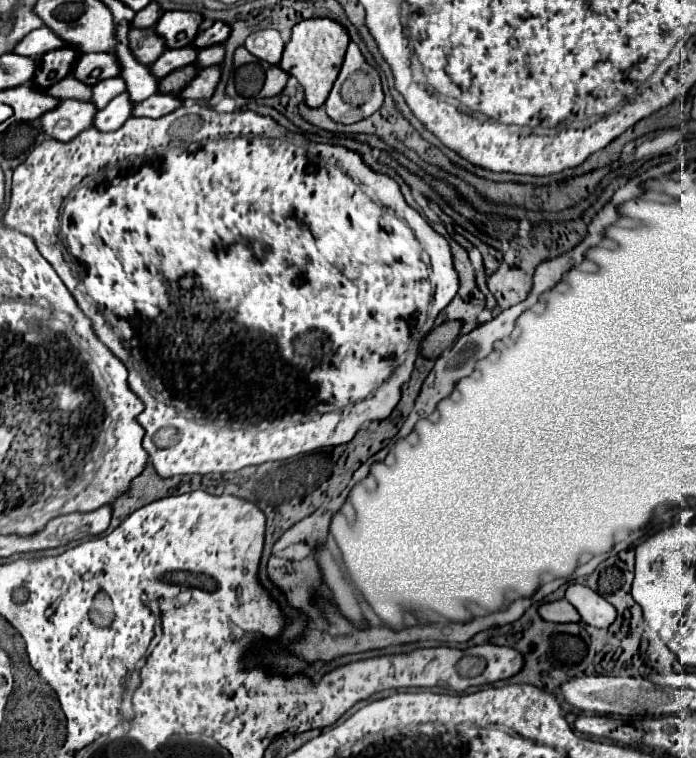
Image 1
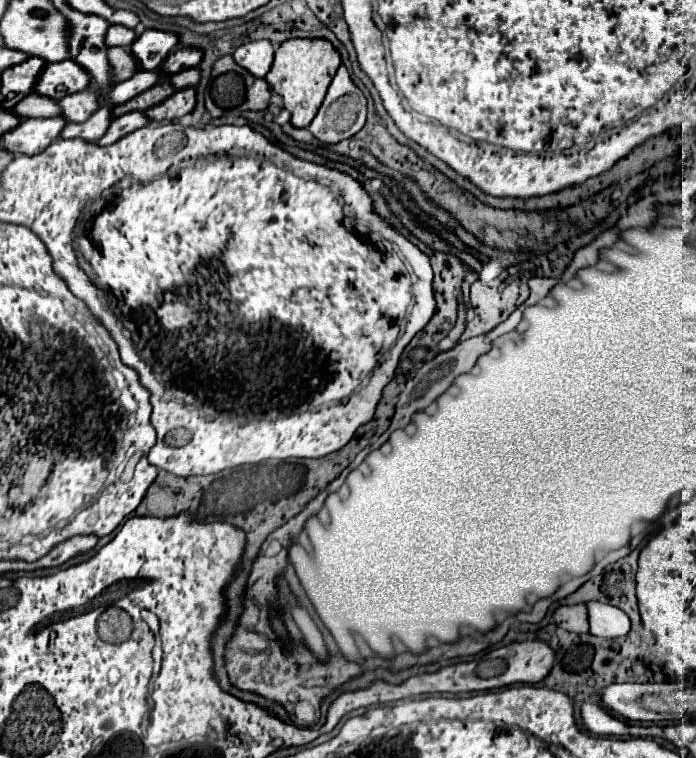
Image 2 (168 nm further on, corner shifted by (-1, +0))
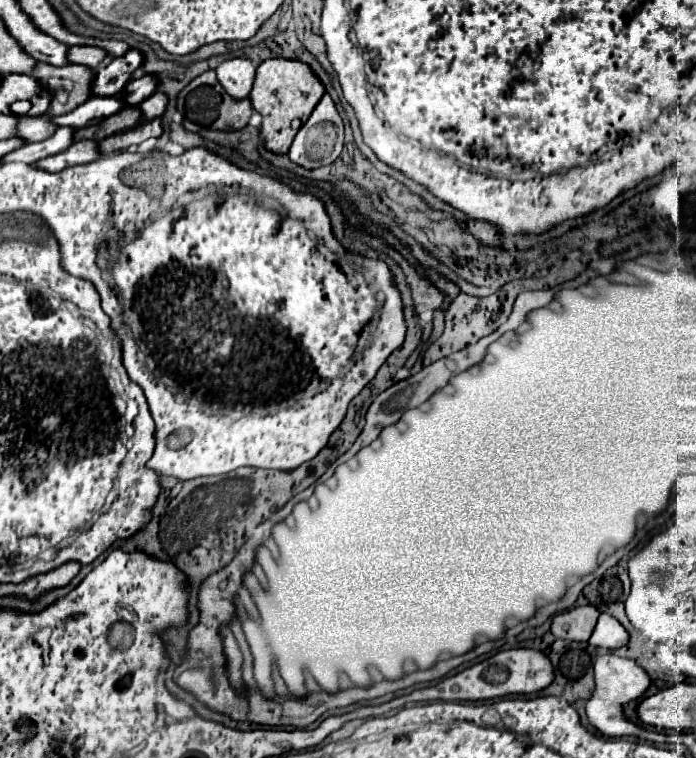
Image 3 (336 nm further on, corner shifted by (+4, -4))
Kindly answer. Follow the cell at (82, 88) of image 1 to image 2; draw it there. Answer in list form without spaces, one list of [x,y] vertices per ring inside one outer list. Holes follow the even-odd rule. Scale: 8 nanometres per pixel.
[[[28,95],[26,101],[20,101],[20,103],[16,103],[16,107],[12,107],[12,113],[18,115],[20,119],[52,117],[58,113],[58,107],[56,107],[54,99],[40,97],[40,95]]]

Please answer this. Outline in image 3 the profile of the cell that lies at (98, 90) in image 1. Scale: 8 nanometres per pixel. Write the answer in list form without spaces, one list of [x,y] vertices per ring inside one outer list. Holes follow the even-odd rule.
[[[47,111],[43,115],[37,115],[37,117],[29,117],[29,115],[23,115],[19,119],[19,127],[17,127],[17,135],[23,135],[29,143],[31,141],[43,141],[47,137],[51,137],[57,129],[57,125],[53,123],[53,115]]]

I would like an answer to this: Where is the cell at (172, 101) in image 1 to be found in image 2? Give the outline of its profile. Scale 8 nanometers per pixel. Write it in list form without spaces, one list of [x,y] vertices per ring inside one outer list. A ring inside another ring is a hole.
[[[140,111],[126,113],[126,115],[122,115],[122,117],[118,117],[118,119],[114,119],[110,123],[110,129],[106,131],[106,135],[102,139],[96,141],[96,145],[112,145],[118,139],[122,139],[124,135],[128,135],[128,133],[144,127],[146,123],[148,123],[148,119],[146,119],[144,113],[140,113]]]

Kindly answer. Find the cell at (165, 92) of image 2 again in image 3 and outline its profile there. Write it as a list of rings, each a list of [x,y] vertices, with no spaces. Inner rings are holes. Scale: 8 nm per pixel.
[[[127,105],[121,111],[117,111],[115,115],[99,121],[97,125],[79,129],[75,133],[75,141],[79,141],[79,139],[95,139],[95,141],[101,141],[107,135],[113,135],[113,133],[119,133],[119,131],[125,131],[125,129],[135,127],[139,123],[139,119],[141,119],[141,109]]]

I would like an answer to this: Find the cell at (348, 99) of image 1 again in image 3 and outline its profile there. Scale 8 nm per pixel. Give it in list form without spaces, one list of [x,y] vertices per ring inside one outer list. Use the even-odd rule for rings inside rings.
[[[325,93],[323,99],[317,103],[315,111],[311,113],[309,121],[295,135],[295,141],[289,149],[289,157],[291,157],[291,161],[295,161],[307,169],[329,165],[343,151],[343,143],[345,143],[345,121],[343,121],[333,97],[329,93]]]

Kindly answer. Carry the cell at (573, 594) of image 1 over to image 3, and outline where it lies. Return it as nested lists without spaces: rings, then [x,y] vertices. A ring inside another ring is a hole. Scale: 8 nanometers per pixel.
[[[601,613],[597,619],[597,625],[593,629],[593,635],[589,639],[591,645],[595,647],[605,647],[605,649],[617,649],[627,645],[629,635],[625,627],[609,613]]]

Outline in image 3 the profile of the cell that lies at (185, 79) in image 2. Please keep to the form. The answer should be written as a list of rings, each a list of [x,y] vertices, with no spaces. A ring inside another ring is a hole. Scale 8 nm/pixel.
[[[157,91],[153,93],[149,99],[145,99],[139,109],[143,113],[143,119],[153,119],[153,117],[161,117],[167,109],[167,103],[169,103],[169,97],[163,93],[163,91]]]

